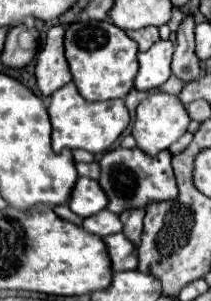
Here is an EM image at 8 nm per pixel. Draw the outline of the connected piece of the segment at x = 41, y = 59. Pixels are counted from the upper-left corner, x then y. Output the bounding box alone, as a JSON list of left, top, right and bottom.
[35,25,71,97]

